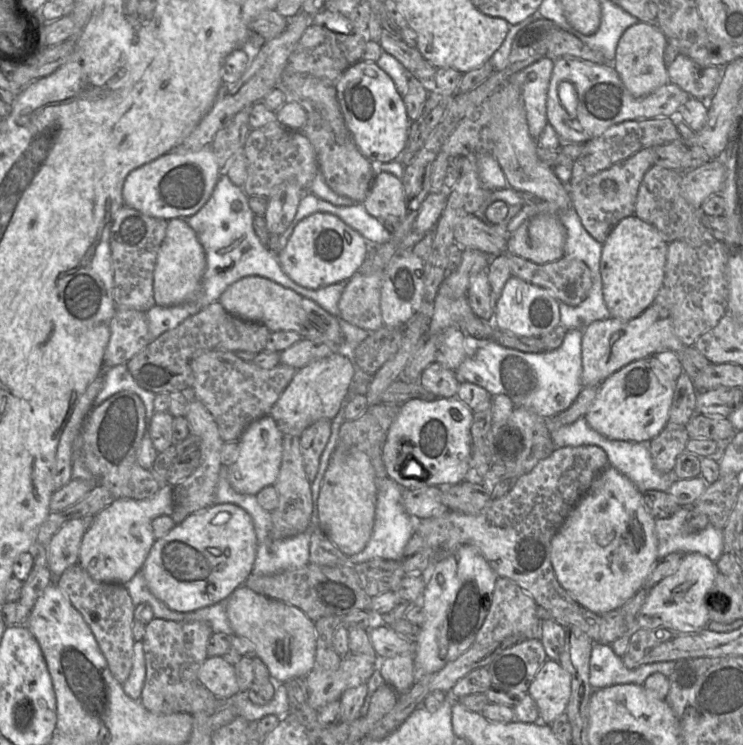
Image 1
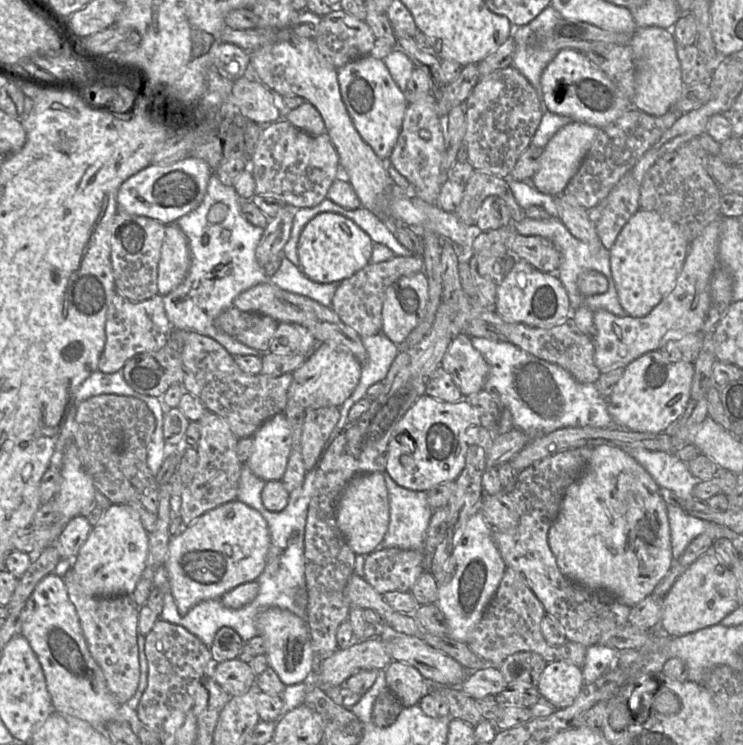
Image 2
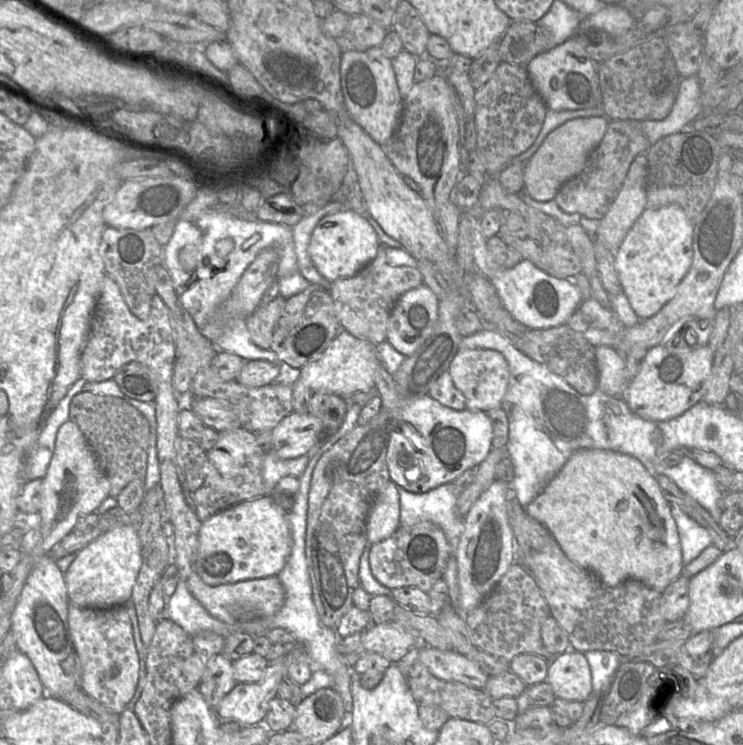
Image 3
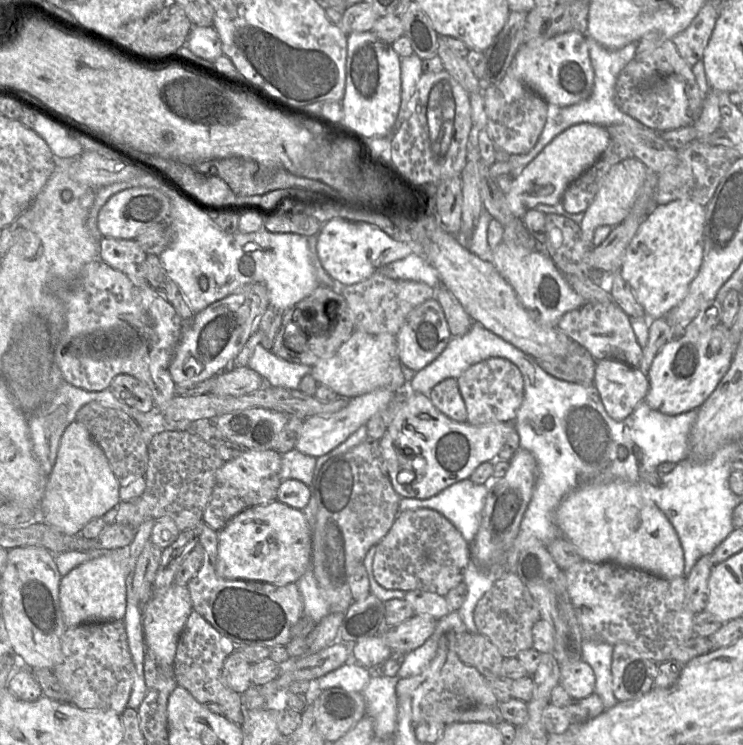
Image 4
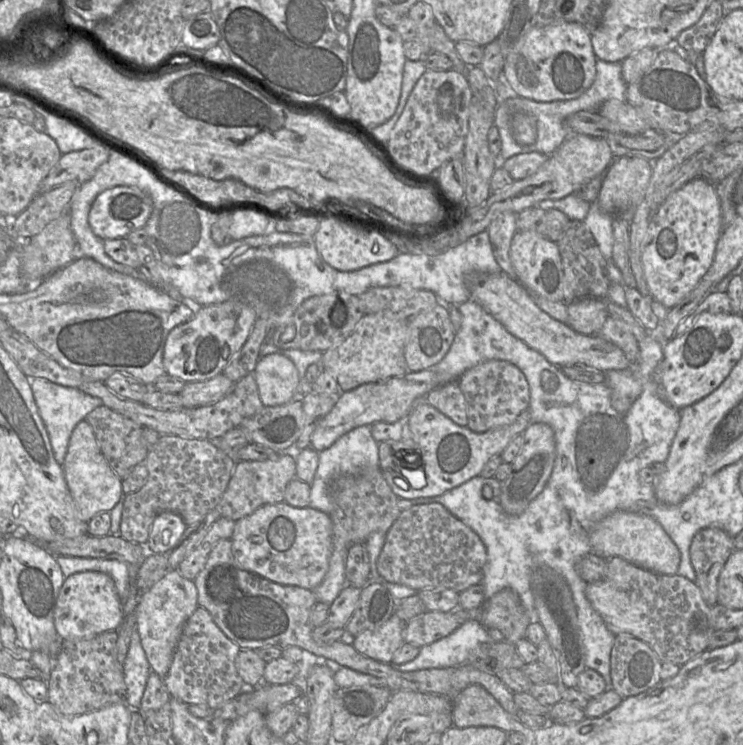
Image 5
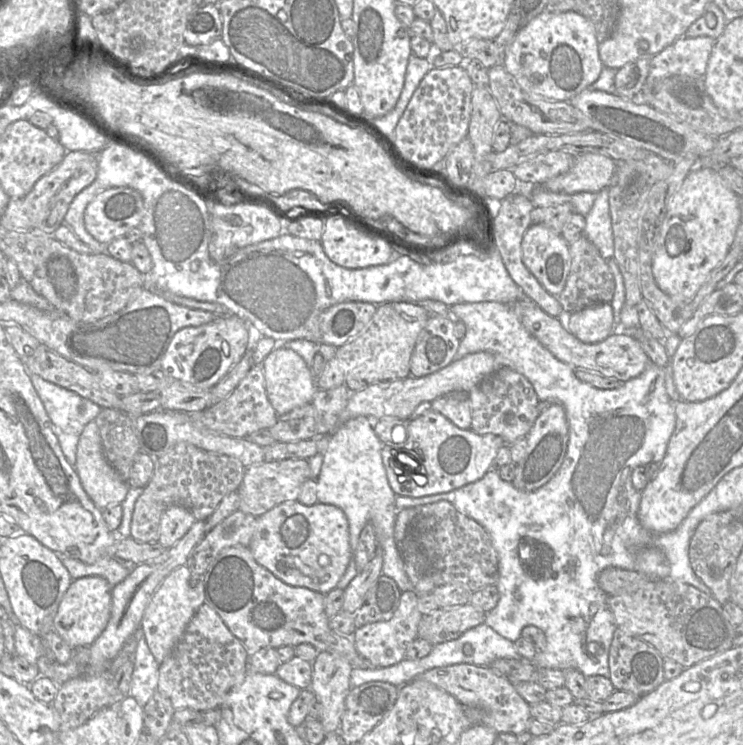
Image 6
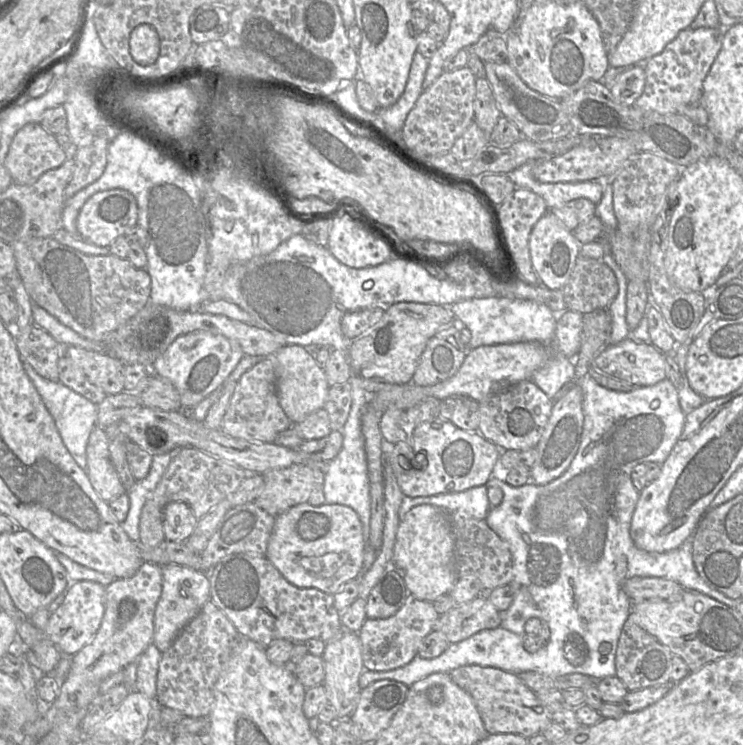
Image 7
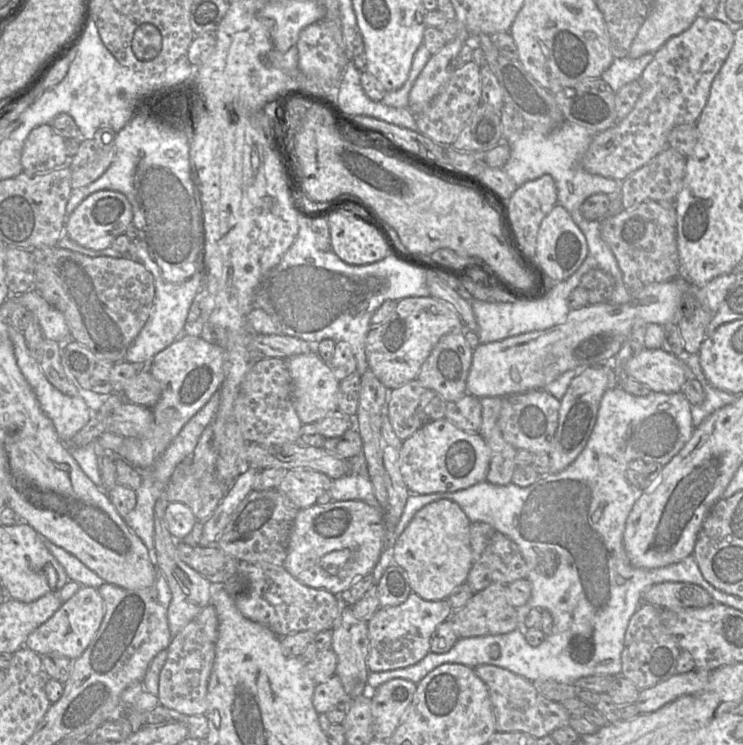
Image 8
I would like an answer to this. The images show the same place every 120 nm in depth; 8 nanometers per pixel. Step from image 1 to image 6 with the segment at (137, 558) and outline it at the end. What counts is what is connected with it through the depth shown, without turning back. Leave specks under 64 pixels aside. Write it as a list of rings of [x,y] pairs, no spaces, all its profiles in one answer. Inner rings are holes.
[[[98,576],[73,580],[53,620],[55,632],[74,650],[89,647],[104,631],[111,616],[112,586]]]

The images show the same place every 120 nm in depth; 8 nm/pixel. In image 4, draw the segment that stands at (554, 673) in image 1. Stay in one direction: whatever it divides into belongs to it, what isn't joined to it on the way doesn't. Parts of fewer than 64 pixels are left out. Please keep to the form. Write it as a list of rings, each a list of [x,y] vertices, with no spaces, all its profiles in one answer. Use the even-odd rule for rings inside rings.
[[[584,660],[560,666],[560,683],[573,700],[581,700],[595,693],[593,669]]]

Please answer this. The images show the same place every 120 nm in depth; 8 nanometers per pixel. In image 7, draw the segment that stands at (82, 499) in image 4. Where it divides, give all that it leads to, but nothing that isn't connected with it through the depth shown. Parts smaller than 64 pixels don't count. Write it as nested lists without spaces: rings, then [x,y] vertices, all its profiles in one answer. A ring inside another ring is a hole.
[[[95,426],[86,446],[86,474],[99,497],[110,503],[126,493],[110,460],[108,440],[104,430]]]

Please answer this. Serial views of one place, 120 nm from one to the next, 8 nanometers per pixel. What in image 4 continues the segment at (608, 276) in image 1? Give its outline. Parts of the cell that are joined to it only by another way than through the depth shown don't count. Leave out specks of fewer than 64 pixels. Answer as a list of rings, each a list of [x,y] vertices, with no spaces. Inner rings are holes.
[[[674,200],[654,207],[631,240],[620,272],[650,320],[664,317],[685,298],[702,263],[704,222],[705,207],[691,200]]]

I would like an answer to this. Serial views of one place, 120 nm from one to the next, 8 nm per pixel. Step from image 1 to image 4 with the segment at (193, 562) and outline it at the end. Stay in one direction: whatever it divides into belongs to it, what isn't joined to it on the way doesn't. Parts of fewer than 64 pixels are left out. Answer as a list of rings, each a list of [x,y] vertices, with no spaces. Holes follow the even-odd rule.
[[[274,500],[268,504],[247,508],[233,517],[218,531],[216,573],[228,580],[253,580],[286,585],[296,583],[312,564],[312,530],[304,512]]]

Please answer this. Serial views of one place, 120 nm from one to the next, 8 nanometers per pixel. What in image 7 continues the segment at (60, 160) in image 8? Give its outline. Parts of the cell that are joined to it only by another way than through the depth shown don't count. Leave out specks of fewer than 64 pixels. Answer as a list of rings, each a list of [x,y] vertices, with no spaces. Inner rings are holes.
[[[28,123],[15,134],[4,165],[13,183],[34,183],[45,172],[67,159],[55,136],[39,123]]]

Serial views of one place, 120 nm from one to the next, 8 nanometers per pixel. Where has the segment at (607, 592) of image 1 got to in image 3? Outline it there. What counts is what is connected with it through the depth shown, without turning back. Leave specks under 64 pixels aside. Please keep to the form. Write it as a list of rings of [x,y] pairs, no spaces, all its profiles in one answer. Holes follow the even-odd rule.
[[[581,449],[567,460],[544,491],[525,507],[552,534],[563,553],[609,587],[636,579],[662,593],[683,573],[680,538],[656,476],[633,456],[605,449]]]

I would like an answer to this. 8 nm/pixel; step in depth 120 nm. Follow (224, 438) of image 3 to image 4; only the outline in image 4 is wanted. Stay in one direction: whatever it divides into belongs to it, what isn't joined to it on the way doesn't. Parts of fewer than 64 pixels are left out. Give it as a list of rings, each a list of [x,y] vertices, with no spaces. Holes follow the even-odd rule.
[[[247,450],[239,457],[225,462],[216,473],[212,495],[203,513],[203,521],[210,528],[219,531],[243,510],[278,500],[278,489],[282,483],[280,470],[281,454],[276,450]]]

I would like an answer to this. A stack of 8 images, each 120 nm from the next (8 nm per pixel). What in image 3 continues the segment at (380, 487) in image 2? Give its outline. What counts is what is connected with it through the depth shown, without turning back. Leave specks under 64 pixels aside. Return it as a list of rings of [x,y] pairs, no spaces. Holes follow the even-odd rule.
[[[390,479],[375,495],[366,521],[369,545],[391,536],[399,527],[400,499],[397,485]]]

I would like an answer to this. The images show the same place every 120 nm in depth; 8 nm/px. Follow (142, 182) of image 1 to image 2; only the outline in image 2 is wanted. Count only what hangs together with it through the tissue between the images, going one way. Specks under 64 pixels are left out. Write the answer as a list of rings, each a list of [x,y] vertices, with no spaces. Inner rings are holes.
[[[190,156],[170,165],[150,164],[122,183],[117,192],[117,212],[145,216],[164,225],[176,223],[201,204],[212,174],[205,161]]]

